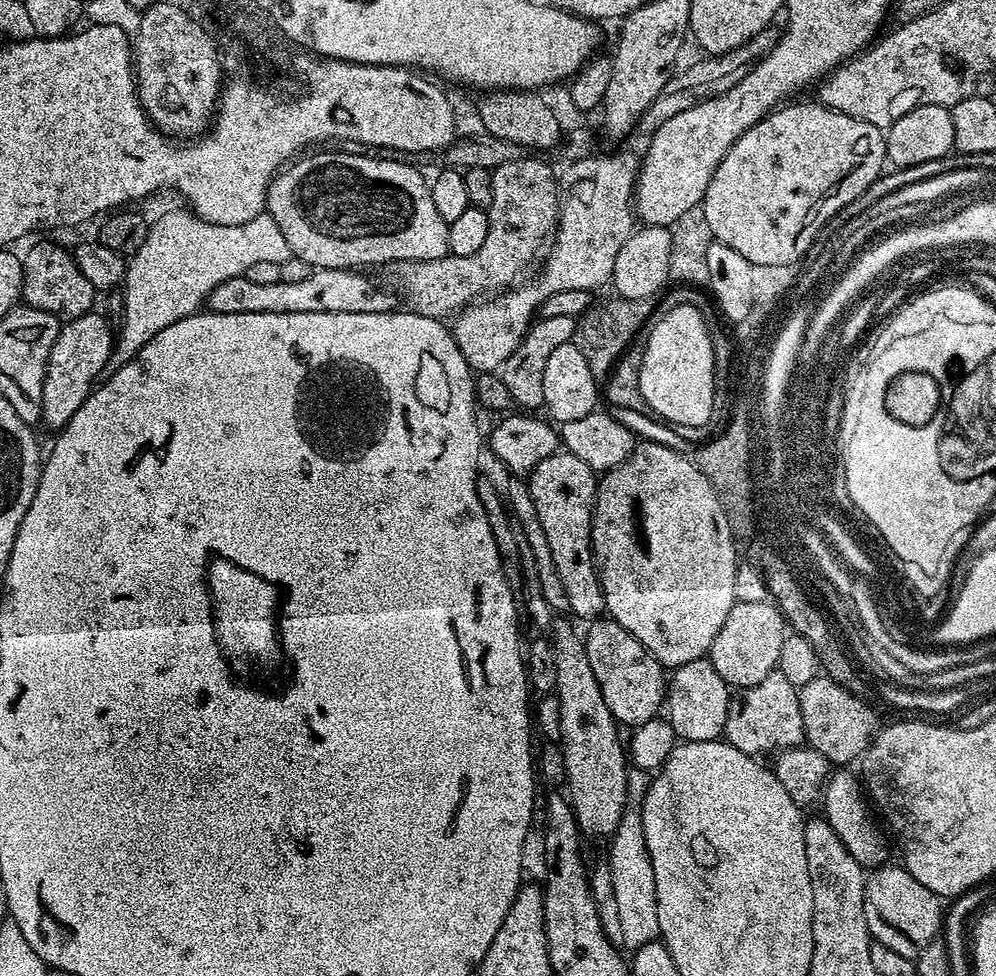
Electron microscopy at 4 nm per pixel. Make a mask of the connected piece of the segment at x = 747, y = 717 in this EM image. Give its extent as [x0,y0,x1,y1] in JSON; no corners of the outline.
[723,670,805,756]

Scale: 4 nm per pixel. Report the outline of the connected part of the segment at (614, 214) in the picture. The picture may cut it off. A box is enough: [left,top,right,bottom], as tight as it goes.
[450,152,641,373]

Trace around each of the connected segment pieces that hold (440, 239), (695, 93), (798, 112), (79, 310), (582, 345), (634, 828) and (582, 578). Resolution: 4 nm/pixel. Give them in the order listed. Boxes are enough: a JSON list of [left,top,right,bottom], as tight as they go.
[[266,150,449,270],[638,26,780,134],[702,102,886,264],[22,240,98,322],[574,295,654,378],[606,811,660,950],[526,450,605,622]]

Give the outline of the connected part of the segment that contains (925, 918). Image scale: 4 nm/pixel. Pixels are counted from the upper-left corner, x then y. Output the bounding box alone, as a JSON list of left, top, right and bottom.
[864,862,944,958]

